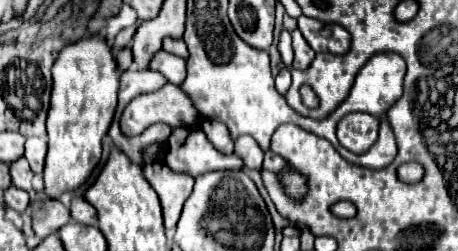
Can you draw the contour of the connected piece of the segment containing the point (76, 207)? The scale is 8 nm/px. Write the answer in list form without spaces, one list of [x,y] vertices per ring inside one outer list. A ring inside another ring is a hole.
[[[72,197],[70,211],[72,211],[72,219],[78,221],[78,223],[84,223],[84,225],[98,225],[96,209],[94,209],[84,197]]]

